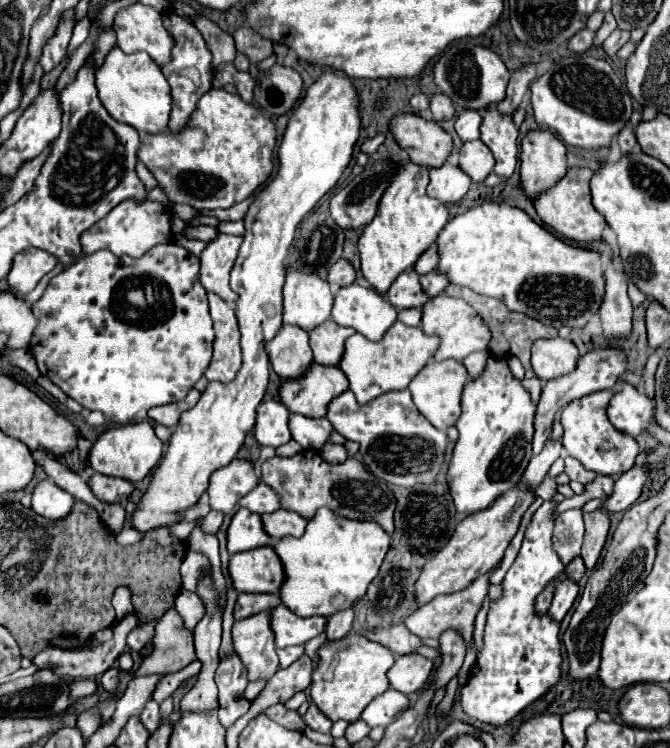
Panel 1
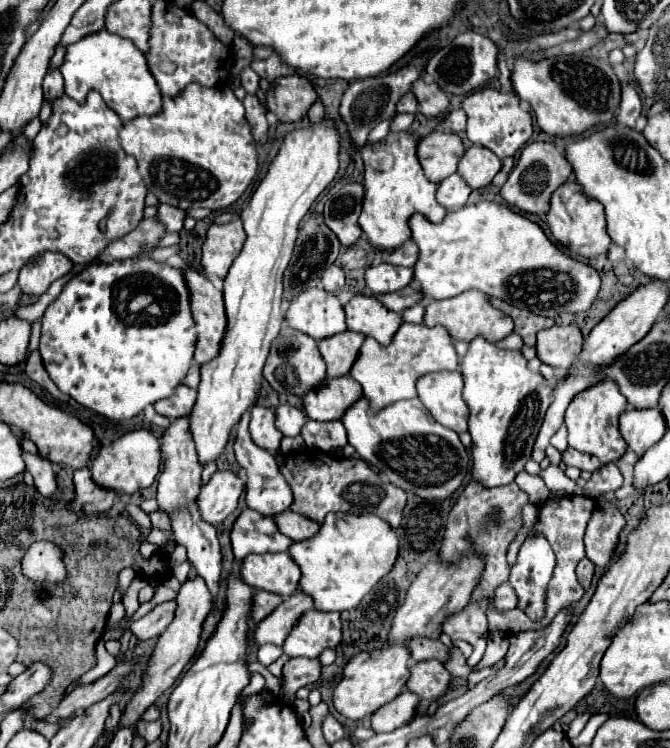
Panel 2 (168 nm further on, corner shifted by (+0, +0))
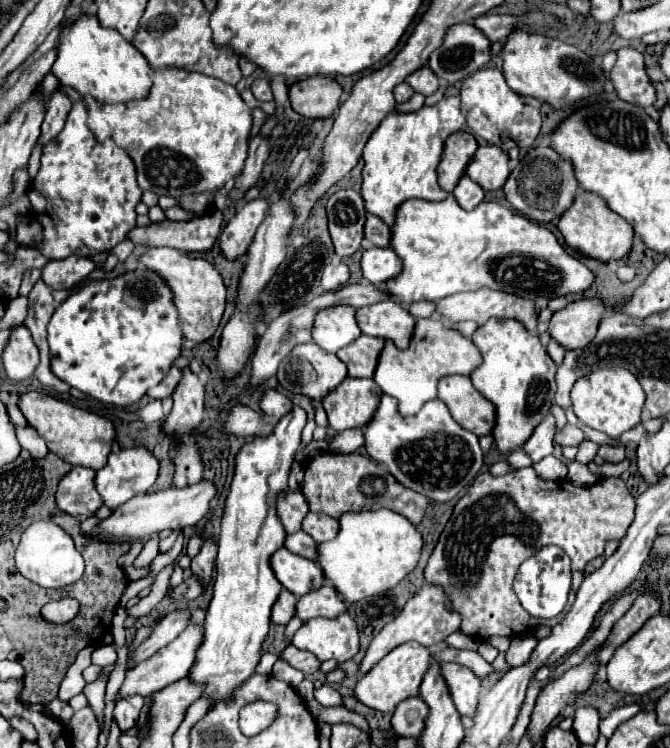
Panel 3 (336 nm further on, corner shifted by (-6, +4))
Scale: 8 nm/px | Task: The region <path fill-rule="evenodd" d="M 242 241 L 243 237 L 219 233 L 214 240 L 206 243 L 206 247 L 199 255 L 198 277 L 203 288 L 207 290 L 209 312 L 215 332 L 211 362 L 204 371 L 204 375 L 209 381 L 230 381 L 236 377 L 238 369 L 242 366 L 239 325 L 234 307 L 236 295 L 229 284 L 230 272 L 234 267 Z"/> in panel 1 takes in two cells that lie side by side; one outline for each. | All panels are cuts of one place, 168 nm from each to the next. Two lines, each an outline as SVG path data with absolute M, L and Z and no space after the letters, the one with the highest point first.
M219 233L206 243L199 255L198 277L203 288L233 304L236 295L229 284L229 277L242 241L243 237Z
M207 292L207 300L215 338L211 362L204 375L209 381L230 381L236 377L238 369L242 366L235 307L233 303L228 303L214 292Z

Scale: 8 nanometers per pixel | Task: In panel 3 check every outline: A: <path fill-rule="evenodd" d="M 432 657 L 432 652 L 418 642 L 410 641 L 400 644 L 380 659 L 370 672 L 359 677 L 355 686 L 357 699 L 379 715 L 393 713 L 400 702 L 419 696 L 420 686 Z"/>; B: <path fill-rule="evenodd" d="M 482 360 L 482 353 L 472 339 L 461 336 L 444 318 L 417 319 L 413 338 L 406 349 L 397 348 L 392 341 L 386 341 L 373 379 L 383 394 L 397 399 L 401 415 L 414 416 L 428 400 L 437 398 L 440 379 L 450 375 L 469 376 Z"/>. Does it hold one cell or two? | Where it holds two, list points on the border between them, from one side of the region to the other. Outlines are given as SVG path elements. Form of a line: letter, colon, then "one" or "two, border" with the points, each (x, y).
A: one
B: one

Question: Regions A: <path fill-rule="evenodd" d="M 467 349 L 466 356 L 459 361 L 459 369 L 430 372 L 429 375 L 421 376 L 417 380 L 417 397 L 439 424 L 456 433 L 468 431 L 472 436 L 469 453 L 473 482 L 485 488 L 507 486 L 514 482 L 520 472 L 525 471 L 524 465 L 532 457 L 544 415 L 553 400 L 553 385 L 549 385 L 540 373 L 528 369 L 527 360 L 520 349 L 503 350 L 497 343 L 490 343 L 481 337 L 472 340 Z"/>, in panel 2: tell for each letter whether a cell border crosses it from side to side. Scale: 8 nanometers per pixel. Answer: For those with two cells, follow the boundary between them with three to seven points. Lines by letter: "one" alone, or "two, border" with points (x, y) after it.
A: two, border (459, 369), (462, 378), (461, 395), (468, 408), (467, 430)

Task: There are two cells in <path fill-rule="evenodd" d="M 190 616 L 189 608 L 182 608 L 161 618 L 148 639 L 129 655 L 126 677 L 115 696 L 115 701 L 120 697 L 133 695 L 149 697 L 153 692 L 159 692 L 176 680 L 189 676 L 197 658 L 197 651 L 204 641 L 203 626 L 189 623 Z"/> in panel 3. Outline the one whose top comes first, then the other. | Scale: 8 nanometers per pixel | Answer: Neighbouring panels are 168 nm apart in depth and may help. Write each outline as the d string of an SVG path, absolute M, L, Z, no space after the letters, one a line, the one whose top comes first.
M182 608L181 610L174 610L174 612L170 612L162 617L148 639L142 642L142 645L129 655L127 659L128 668L137 666L140 662L150 659L150 656L153 656L155 652L159 652L172 643L188 626L190 616L189 608Z
M188 623L188 626L186 626L183 632L172 643L168 644L159 652L155 652L153 656L150 656L150 659L144 660L144 662L140 662L137 666L127 669L124 683L119 688L117 696L115 696L115 701L120 699L120 697L133 695L149 697L153 692L159 692L165 686L176 682L176 680L181 680L181 678L189 676L190 670L193 668L197 658L197 651L200 649L203 641L203 626Z

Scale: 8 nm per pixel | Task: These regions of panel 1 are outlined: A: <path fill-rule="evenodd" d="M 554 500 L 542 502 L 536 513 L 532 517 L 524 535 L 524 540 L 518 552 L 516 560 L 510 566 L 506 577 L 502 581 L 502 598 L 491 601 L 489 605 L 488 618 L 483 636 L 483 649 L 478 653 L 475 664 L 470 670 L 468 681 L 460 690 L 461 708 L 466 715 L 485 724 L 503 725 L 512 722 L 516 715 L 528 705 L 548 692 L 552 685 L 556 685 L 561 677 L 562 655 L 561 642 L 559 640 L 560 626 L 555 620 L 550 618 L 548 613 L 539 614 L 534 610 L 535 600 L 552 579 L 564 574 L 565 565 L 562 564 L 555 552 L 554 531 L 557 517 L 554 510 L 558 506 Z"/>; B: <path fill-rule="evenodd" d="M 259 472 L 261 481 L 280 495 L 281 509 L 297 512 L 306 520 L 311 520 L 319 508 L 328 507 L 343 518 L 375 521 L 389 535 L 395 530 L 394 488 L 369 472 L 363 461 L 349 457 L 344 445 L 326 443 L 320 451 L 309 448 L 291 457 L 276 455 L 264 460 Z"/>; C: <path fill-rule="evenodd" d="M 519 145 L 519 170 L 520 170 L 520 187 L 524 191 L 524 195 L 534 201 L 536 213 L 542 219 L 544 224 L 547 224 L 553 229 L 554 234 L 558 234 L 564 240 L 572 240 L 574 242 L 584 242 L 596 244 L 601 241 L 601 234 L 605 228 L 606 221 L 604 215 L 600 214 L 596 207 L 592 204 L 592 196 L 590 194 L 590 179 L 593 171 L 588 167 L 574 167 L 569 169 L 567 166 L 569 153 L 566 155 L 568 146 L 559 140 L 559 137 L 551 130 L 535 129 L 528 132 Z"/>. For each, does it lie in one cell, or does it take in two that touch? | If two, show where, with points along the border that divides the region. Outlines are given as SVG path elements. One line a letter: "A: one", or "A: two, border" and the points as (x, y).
A: one
B: two, border (319, 451), (330, 463), (344, 461), (349, 457)
C: two, border (569, 169), (554, 185), (543, 191), (533, 200)

